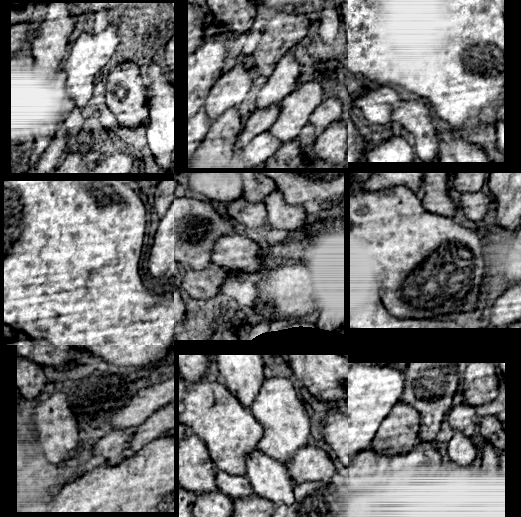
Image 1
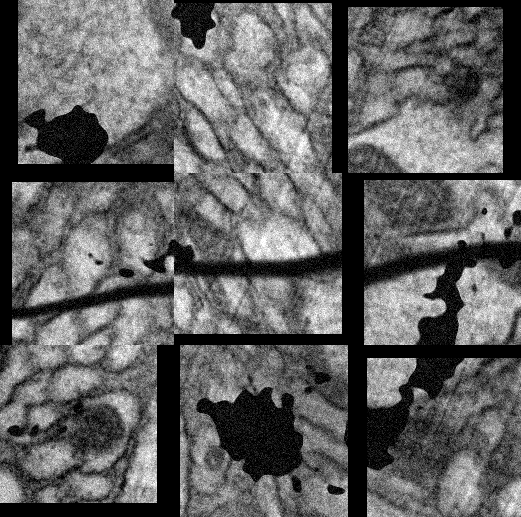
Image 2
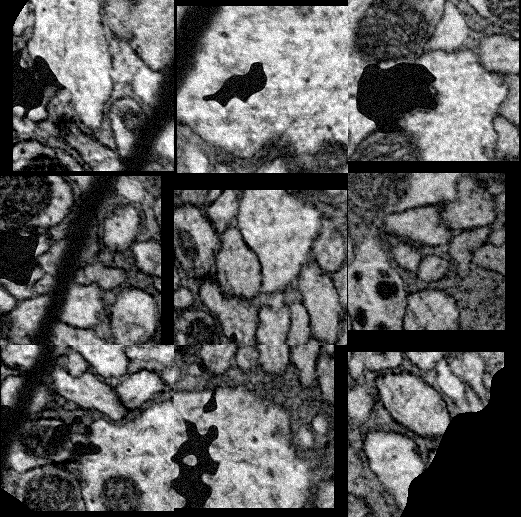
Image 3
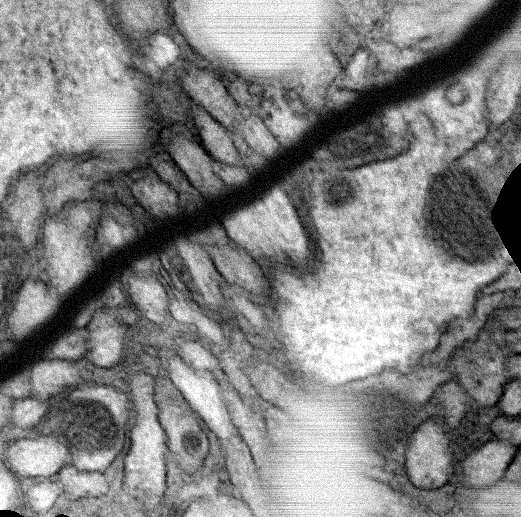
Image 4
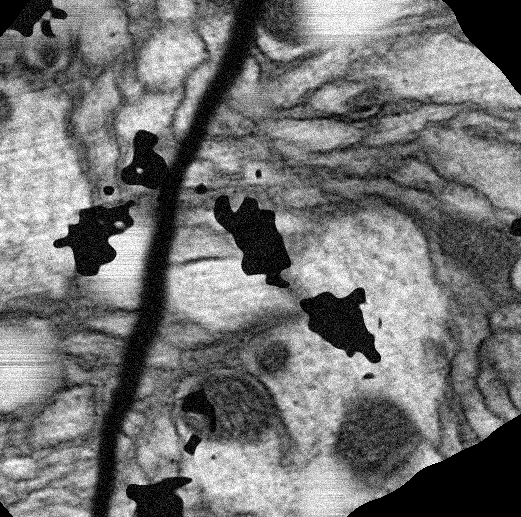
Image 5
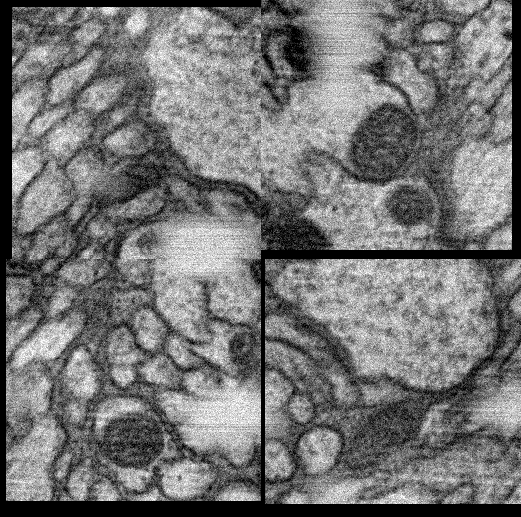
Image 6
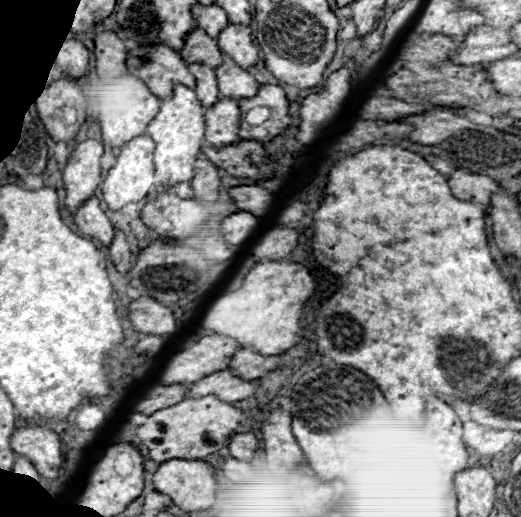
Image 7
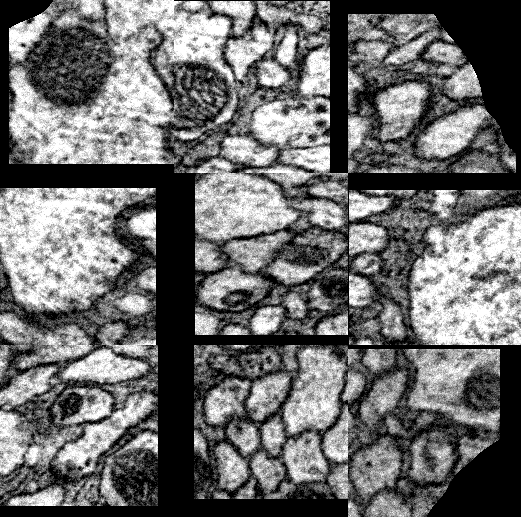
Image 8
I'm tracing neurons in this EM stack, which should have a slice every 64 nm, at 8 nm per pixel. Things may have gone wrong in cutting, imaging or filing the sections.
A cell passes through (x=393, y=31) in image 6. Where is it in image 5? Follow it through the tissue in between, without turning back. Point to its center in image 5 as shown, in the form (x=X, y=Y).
(x=132, y=475)

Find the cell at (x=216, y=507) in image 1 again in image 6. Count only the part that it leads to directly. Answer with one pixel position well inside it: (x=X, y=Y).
(x=160, y=372)

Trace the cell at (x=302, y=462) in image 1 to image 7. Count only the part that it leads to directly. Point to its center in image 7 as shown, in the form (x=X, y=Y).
(x=110, y=53)

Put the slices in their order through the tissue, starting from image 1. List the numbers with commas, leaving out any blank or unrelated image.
1, 2, 4, 8, 5, 3, 7, 6

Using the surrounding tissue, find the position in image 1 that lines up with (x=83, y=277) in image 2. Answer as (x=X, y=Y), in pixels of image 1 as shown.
(x=251, y=389)

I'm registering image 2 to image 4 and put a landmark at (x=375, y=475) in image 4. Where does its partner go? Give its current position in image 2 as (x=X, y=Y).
(x=403, y=503)

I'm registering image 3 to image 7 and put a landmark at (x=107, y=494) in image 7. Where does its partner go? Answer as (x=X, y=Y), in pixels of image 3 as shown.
(x=429, y=421)

